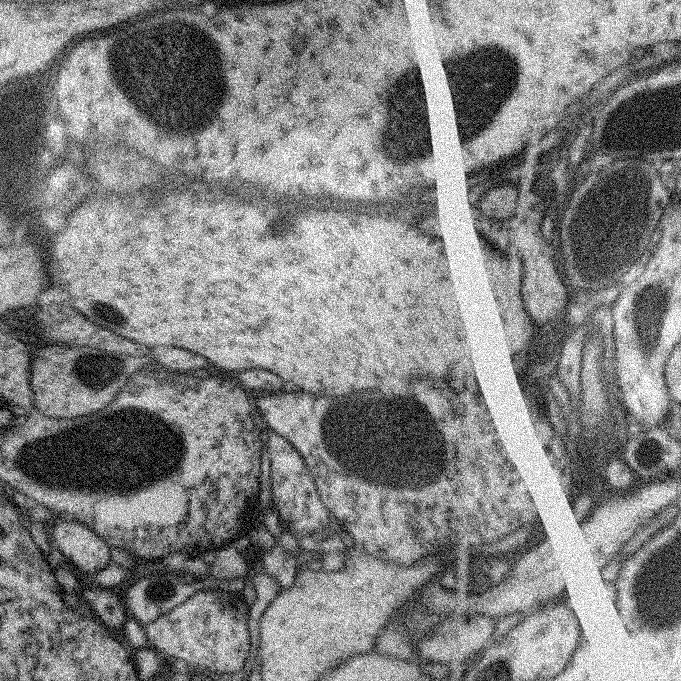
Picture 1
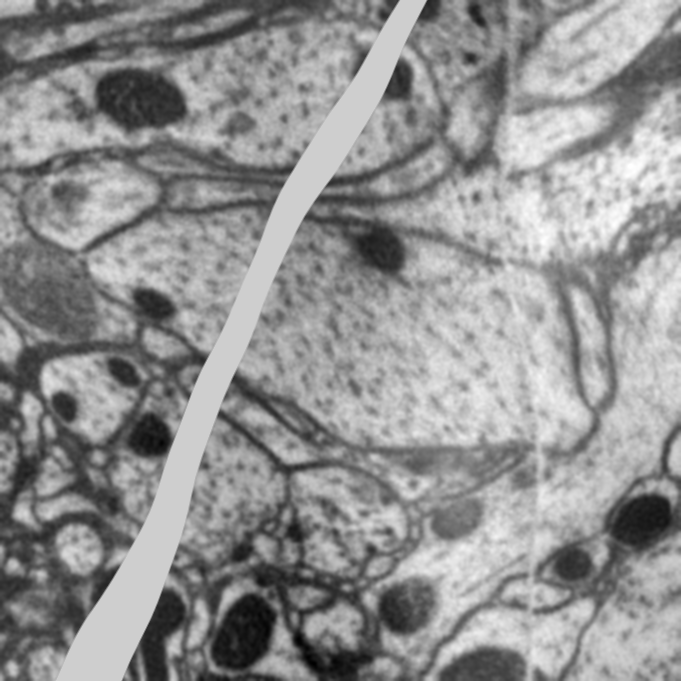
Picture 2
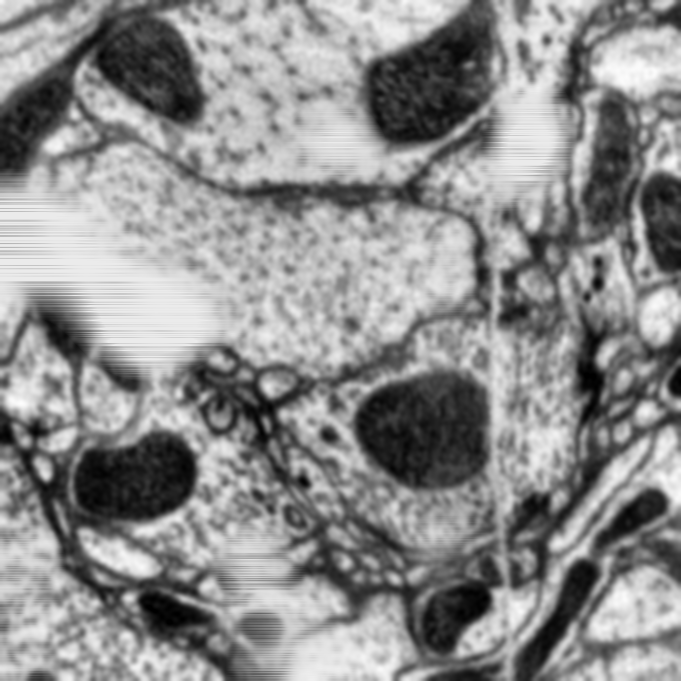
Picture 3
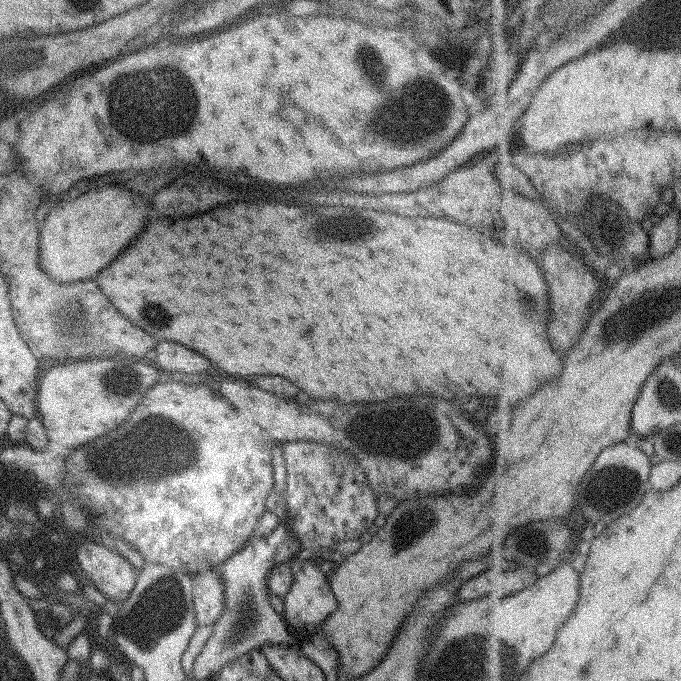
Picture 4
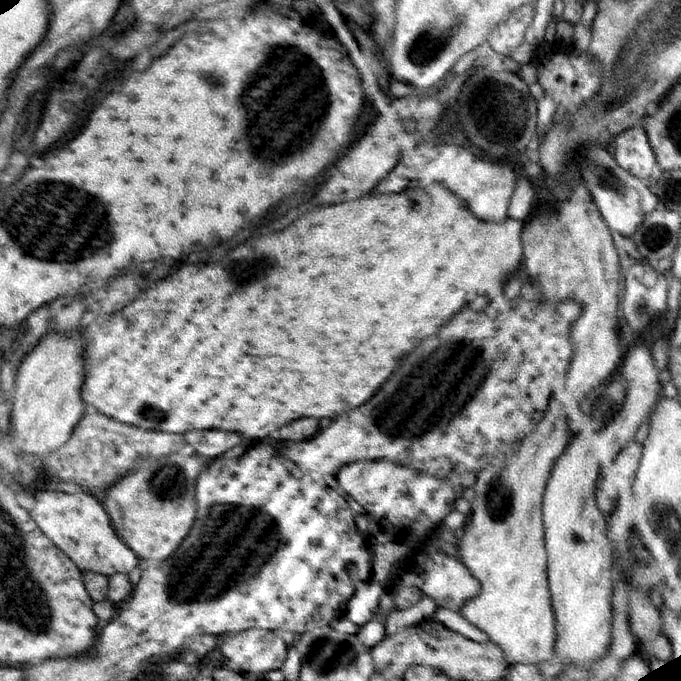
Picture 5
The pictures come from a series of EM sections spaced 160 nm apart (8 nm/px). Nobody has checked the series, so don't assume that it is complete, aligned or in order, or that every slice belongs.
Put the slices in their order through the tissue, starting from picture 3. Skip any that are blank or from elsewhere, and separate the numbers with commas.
3, 1, 5, 4, 2

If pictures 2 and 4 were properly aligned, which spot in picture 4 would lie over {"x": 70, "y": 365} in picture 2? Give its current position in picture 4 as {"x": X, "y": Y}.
{"x": 68, "y": 382}

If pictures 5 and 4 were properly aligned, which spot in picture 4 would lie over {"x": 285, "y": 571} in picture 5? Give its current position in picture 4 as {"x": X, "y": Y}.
{"x": 179, "y": 507}

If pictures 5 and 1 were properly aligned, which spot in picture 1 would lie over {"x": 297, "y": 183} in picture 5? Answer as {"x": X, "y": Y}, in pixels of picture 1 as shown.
{"x": 392, "y": 189}

